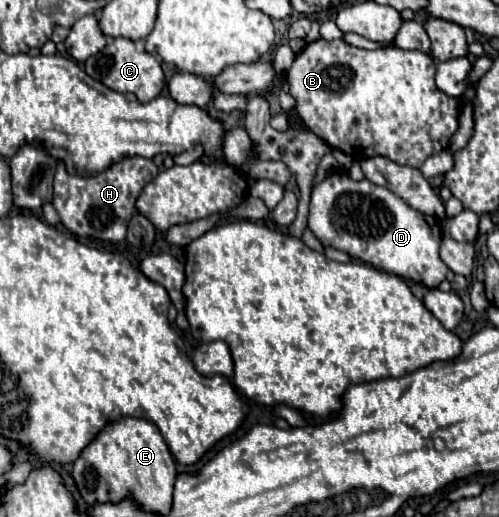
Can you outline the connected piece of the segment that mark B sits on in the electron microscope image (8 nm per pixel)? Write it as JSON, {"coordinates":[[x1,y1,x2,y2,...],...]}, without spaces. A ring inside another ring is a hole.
{"coordinates":[[319,38,295,56,291,70,287,70,287,82,291,84,291,96,297,100,295,110,301,120,331,148,337,148,355,160,385,156,397,164,421,168,429,156,435,156,449,146,465,102,463,96,451,98,435,86,435,68,437,66,427,52,401,50,397,46,359,50,341,40]]}

